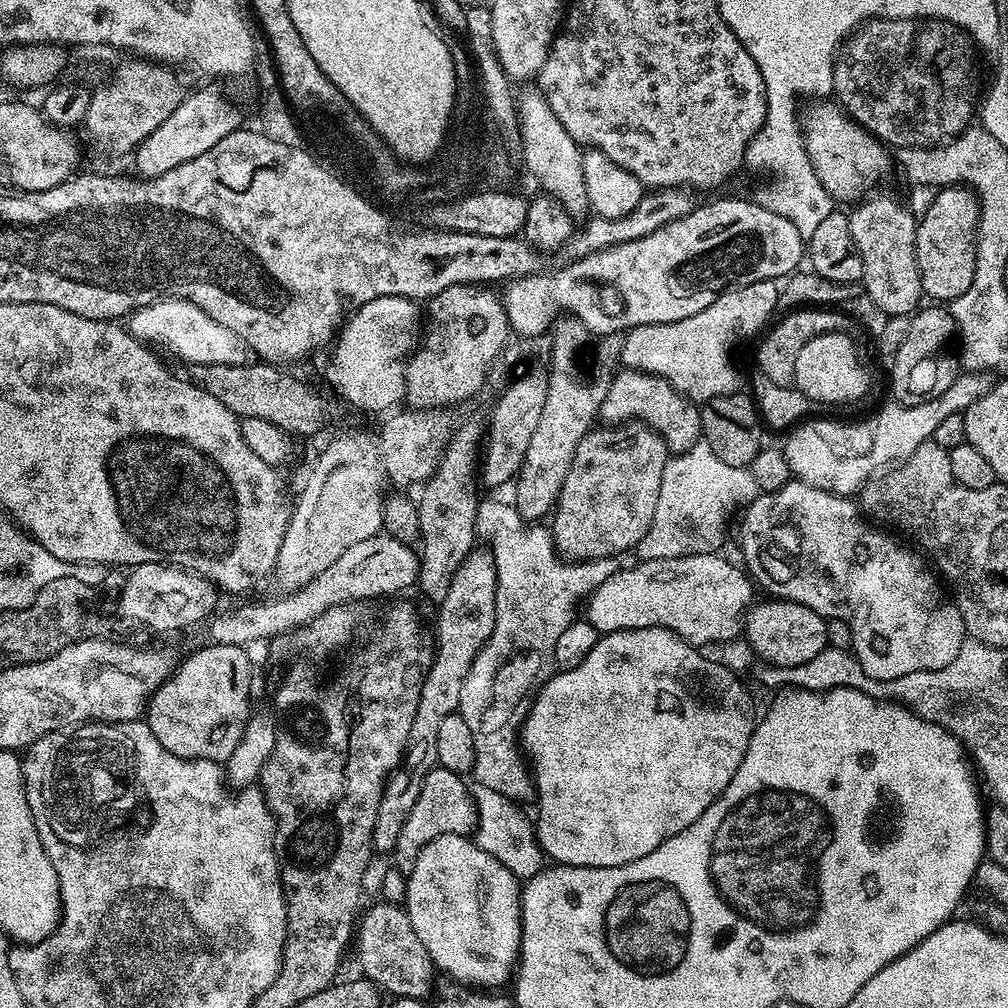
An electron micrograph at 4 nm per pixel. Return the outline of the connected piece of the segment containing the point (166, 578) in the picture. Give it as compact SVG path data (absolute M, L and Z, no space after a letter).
M138 564L131 569L120 592L120 612L136 626L156 632L180 632L183 628L203 625L217 611L218 589L209 580L173 564Z

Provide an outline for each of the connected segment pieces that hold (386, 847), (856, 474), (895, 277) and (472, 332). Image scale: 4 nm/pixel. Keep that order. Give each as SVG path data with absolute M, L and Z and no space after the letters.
M471 551L458 566L450 582L449 593L438 606L437 612L440 613L436 616L434 655L432 665L424 673L424 681L420 687L414 726L410 726L403 761L395 773L388 777L378 806L378 818L374 818L372 847L377 853L391 854L396 849L398 834L402 834L406 814L410 814L410 810L414 810L414 802L418 802L418 794L422 790L426 774L430 774L430 770L437 767L438 722L442 722L442 718L446 718L451 712L457 711L462 684L470 671L471 663L494 630L496 567L491 551L483 551Z
M965 371L957 375L956 381L946 386L938 398L930 398L924 404L887 402L881 406L880 412L857 424L809 418L791 429L792 437L782 444L782 451L790 462L793 477L799 483L826 490L831 496L851 497L893 462L911 458L918 446L931 440L935 428L944 419L950 418L950 414L963 414L967 408L974 406L978 398L991 390L993 383L993 377L983 371Z
M888 192L865 195L848 212L850 232L862 254L862 292L893 318L908 318L921 307L922 289L916 261L916 225L907 203L895 200Z
M455 284L427 301L426 331L405 370L405 397L413 409L448 410L451 404L464 404L479 394L492 359L503 353L510 337L503 299L488 291L492 290Z

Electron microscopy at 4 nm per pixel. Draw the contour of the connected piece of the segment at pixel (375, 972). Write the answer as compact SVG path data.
M377 902L363 909L354 932L354 952L360 959L365 977L377 988L392 996L405 996L408 1000L431 997L434 991L434 965L426 946L414 934L407 911L398 904Z

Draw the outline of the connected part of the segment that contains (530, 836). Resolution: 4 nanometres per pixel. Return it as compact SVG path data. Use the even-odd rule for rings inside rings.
M473 783L470 791L472 800L476 803L474 842L480 849L506 866L517 879L526 881L536 876L544 867L546 858L537 842L531 819L529 817L527 819L519 809L521 807L500 791L491 790L490 787L478 783Z

